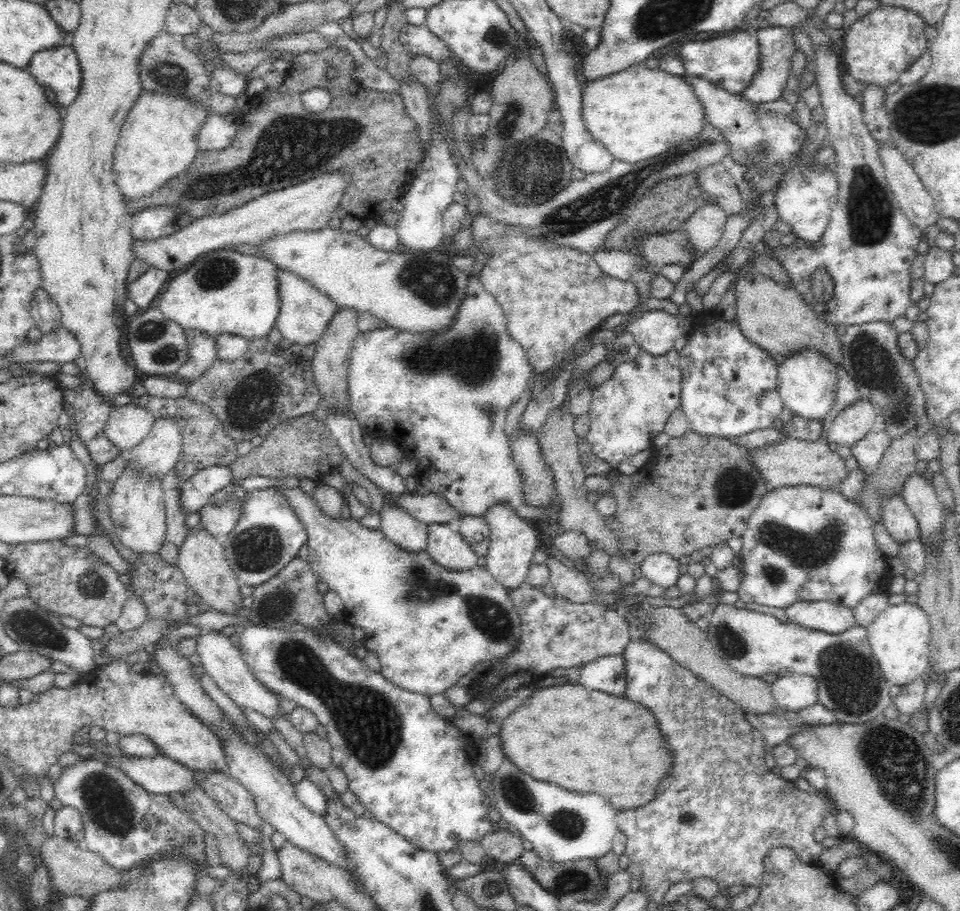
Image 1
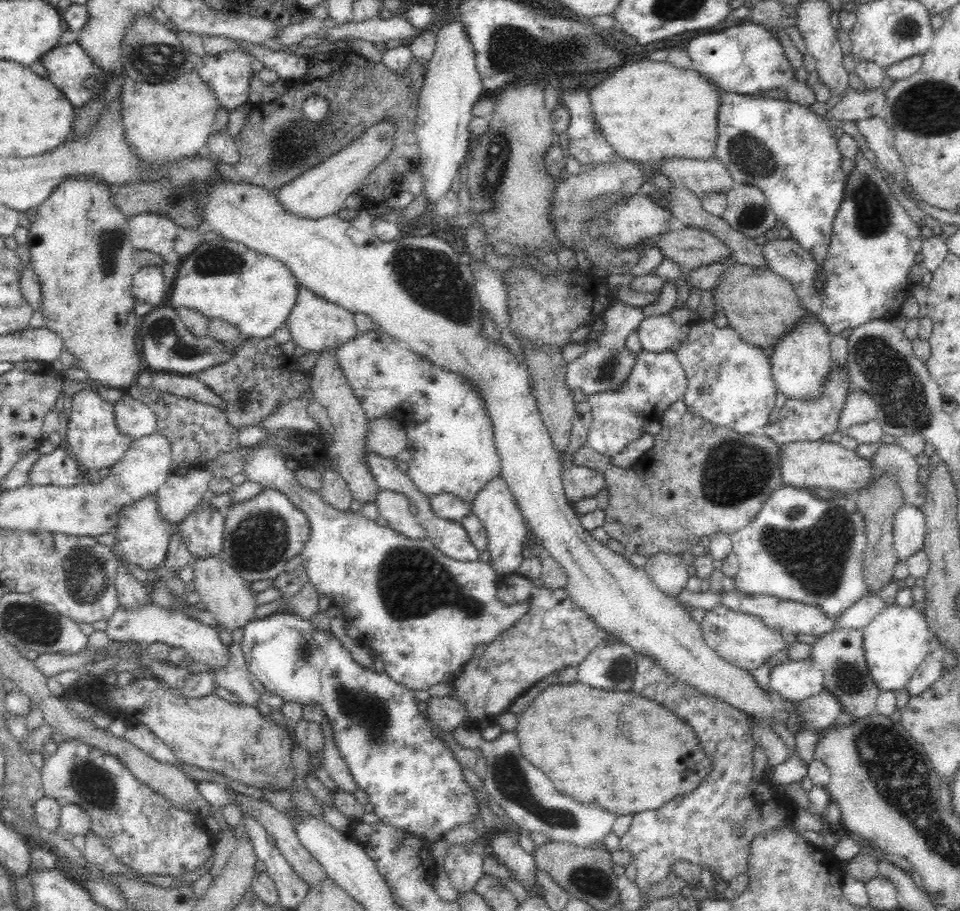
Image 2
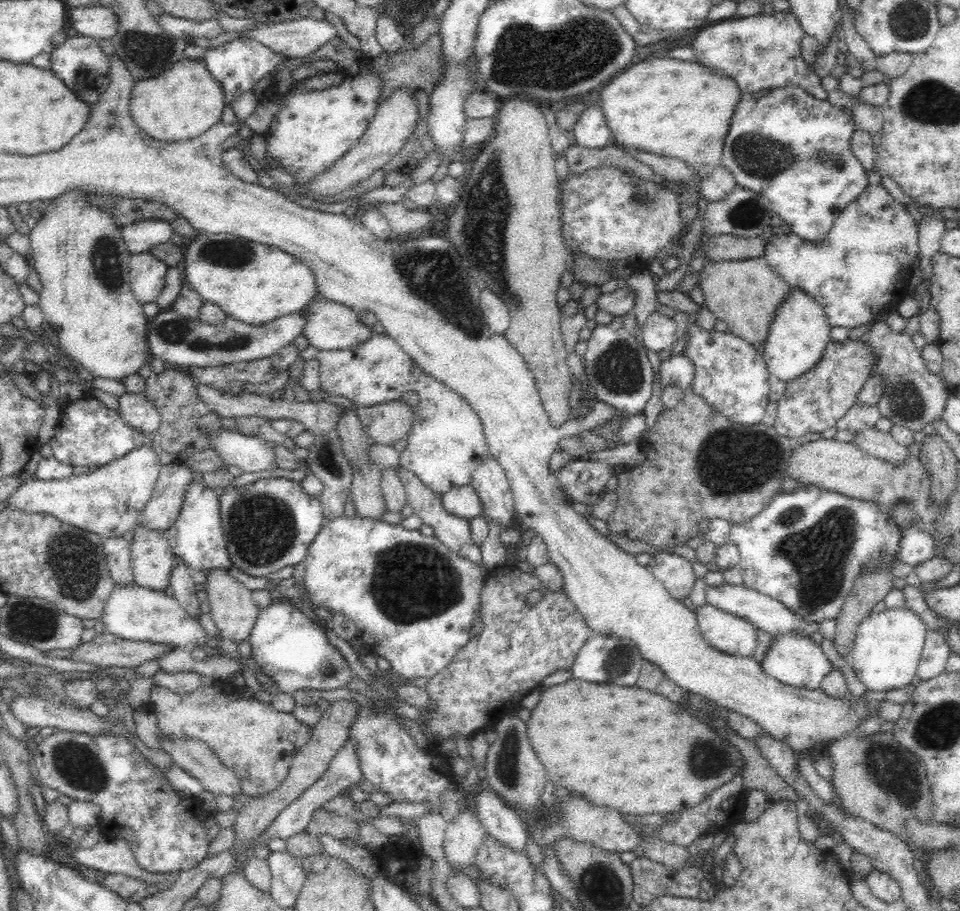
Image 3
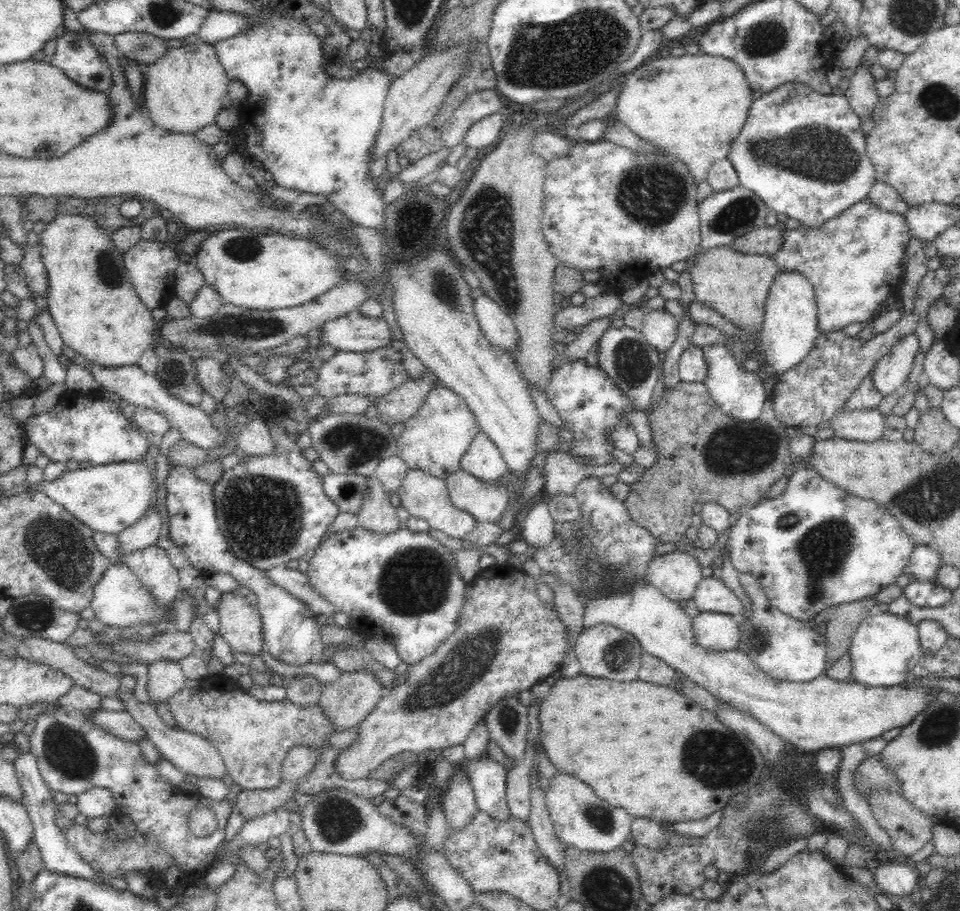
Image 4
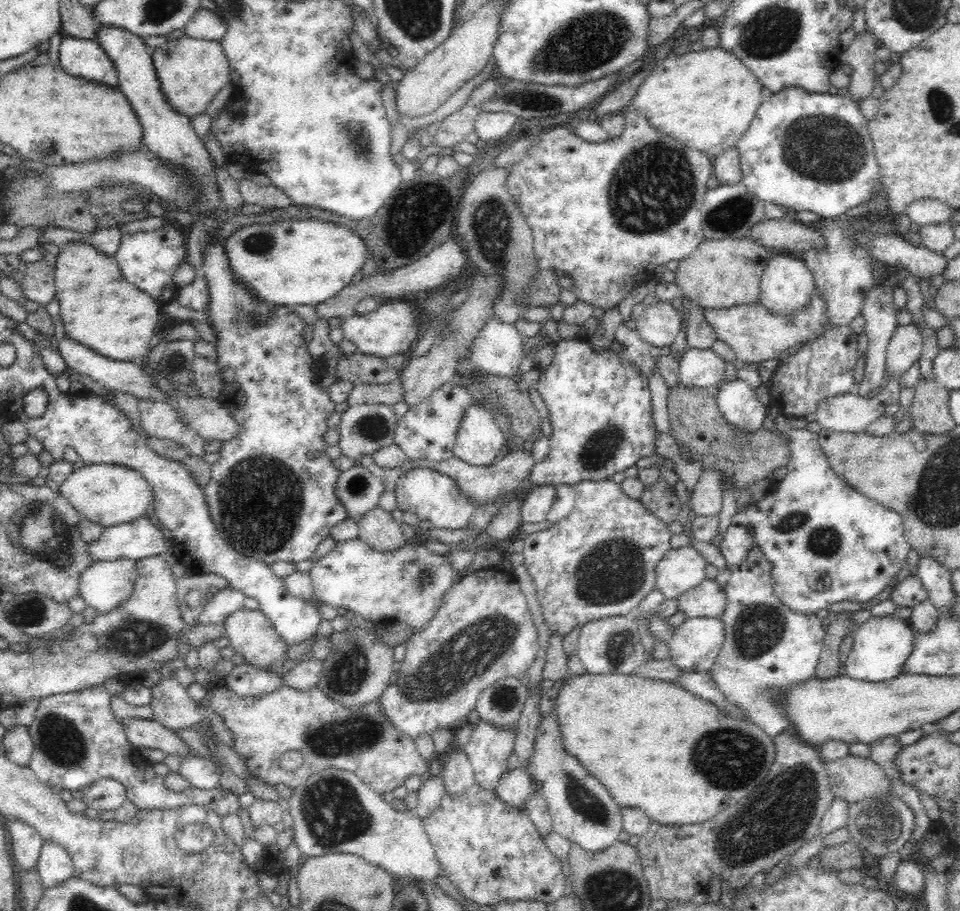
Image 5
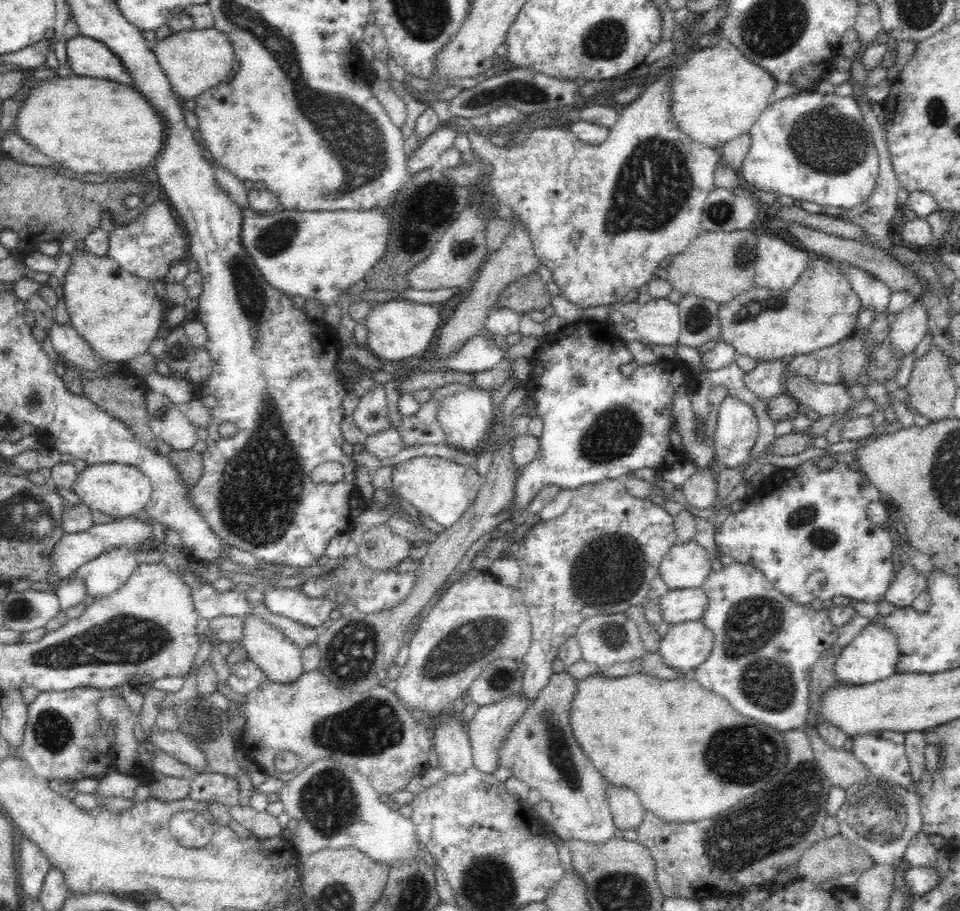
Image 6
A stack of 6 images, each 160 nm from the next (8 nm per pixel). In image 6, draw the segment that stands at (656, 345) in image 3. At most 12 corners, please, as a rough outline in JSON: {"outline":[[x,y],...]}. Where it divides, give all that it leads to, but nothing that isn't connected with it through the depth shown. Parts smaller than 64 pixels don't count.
{"outline":[[667,298],[640,305],[635,330],[650,344],[679,342],[679,308]]}

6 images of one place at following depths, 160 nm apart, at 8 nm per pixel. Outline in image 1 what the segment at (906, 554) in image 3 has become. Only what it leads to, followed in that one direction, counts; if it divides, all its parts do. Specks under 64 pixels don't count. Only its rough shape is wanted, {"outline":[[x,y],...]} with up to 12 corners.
{"outline":[[903,494],[882,502],[881,522],[897,543],[919,540]]}

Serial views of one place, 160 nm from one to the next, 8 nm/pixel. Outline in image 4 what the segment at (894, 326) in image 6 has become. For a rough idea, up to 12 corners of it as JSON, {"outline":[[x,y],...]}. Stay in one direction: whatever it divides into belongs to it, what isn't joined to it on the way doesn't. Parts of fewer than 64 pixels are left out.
{"outline":[[903,336],[872,370],[883,397],[902,389],[919,339]]}

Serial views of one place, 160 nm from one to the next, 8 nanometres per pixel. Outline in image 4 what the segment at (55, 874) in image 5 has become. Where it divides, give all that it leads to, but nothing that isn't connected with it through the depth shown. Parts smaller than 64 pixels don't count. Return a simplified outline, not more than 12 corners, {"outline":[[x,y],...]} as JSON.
{"outline":[[36,757],[13,762],[33,838],[50,872],[104,882],[54,822]]}

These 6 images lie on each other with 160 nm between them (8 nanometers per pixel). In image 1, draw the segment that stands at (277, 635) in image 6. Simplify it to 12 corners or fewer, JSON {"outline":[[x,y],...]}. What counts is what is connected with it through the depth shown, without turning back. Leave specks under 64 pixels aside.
{"outline":[[190,530],[177,566],[211,609],[244,613],[223,544]]}

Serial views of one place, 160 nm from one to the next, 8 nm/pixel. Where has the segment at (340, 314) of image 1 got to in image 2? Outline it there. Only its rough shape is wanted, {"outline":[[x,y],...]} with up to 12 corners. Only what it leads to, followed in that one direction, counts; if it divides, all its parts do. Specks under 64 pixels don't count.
{"outline":[[322,350],[308,373],[324,407],[338,463],[352,497],[375,502],[380,491],[365,462],[370,421],[337,361]]}

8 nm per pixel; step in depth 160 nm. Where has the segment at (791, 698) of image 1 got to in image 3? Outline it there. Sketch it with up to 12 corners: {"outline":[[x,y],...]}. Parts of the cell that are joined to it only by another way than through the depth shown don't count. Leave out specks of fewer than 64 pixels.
{"outline":[[776,635],[761,667],[787,686],[819,689],[832,664],[808,636]]}

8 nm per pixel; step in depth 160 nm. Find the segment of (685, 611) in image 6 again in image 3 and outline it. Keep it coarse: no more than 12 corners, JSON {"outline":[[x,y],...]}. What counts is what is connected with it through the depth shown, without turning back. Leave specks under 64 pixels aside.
{"outline":[[742,584],[705,590],[708,604],[772,637],[807,624],[779,600]]}

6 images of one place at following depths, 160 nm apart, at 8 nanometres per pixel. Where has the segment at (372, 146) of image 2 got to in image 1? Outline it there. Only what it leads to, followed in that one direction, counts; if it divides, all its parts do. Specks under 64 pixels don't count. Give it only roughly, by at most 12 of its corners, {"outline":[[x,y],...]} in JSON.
{"outline":[[321,174],[170,236],[132,260],[174,275],[207,252],[320,230],[350,175]]}

